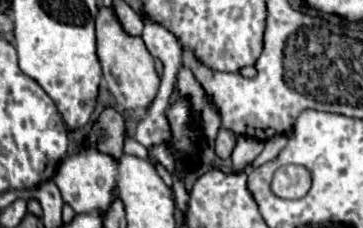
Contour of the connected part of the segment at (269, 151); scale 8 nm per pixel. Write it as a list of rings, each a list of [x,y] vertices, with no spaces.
[[[276,135],[274,138],[267,140],[264,142],[262,153],[252,162],[251,167],[258,168],[258,166],[263,165],[263,163],[273,160],[286,144],[287,139],[283,135]]]

